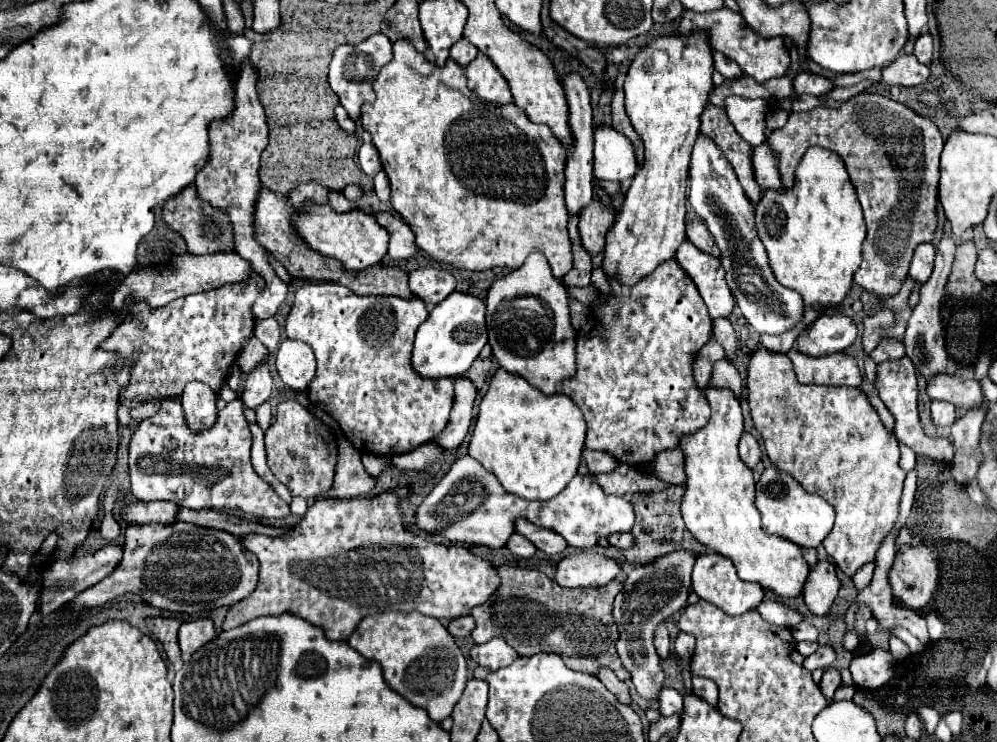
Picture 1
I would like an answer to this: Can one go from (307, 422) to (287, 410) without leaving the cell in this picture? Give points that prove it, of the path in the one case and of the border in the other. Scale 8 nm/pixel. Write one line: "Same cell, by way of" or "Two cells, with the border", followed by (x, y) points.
Same cell, by way of (297, 415)

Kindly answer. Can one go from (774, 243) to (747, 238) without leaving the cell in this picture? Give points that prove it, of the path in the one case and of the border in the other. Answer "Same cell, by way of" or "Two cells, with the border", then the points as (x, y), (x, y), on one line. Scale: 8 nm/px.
Two cells, with the border (754, 206), (755, 225), (758, 229), (759, 239), (763, 242), (763, 247), (766, 249), (771, 271), (774, 273), (775, 279), (780, 283)

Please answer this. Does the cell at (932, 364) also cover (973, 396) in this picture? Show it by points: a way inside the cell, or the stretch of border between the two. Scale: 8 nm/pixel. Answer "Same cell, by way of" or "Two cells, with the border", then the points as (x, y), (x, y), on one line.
Two cells, with the border (928, 382), (931, 382), (931, 379), (934, 379), (937, 375), (948, 374)

